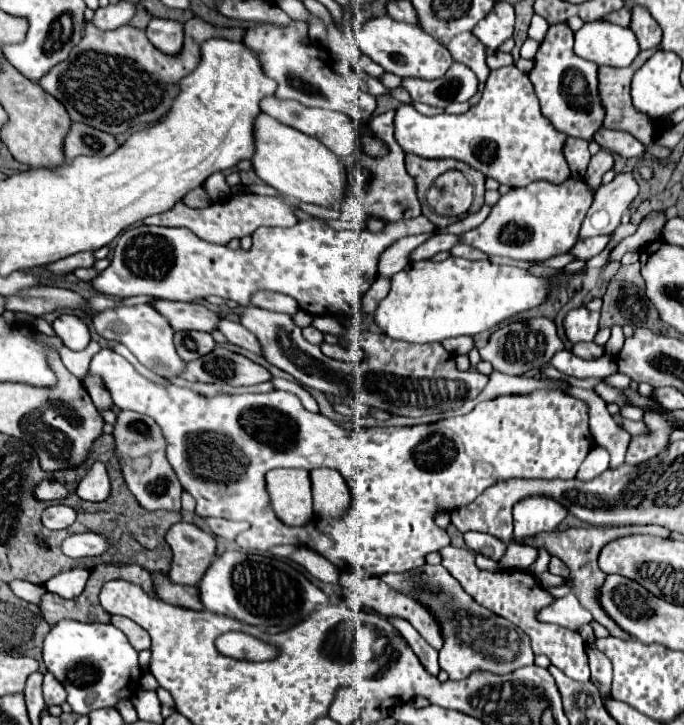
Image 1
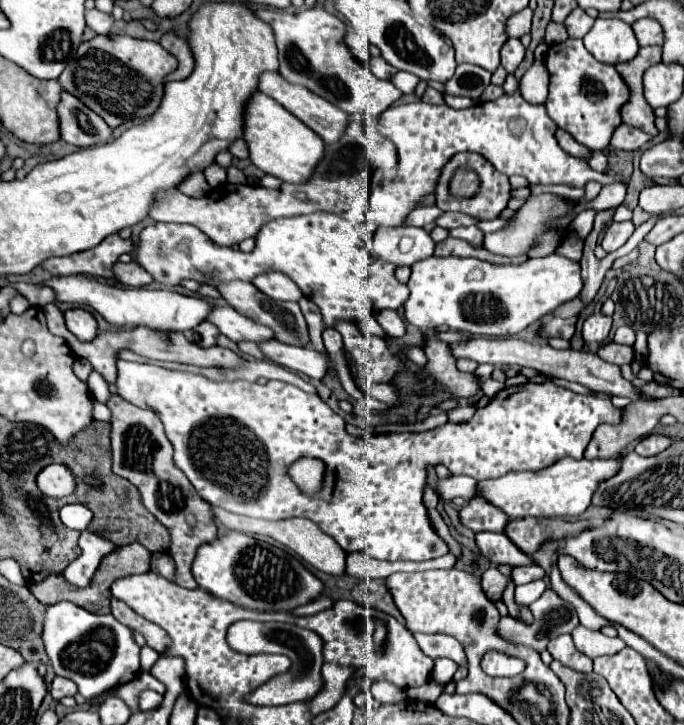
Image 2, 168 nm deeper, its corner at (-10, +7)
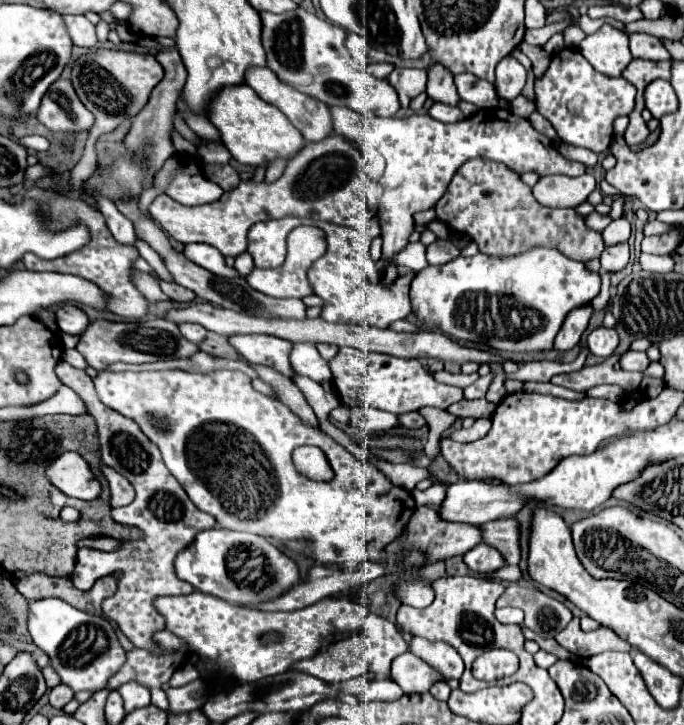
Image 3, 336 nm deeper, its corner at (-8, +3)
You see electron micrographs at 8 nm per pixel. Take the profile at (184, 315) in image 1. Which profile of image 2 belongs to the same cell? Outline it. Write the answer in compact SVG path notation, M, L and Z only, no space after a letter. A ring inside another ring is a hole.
M211 306L205 320L215 324L219 332L231 338L233 342L241 342L241 340L261 342L273 338L273 332L267 326L253 322L251 318L239 314L237 310L231 310L231 306Z

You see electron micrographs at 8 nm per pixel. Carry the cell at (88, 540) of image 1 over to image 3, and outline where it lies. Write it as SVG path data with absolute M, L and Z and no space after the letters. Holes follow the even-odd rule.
M61 360L55 366L57 378L69 386L83 402L87 412L95 418L97 424L97 438L99 438L99 452L101 452L101 472L109 482L111 490L111 518L123 526L133 526L141 530L141 536L137 540L123 540L121 546L113 552L97 552L81 548L77 552L75 570L71 576L71 582L77 590L91 590L91 586L105 576L111 576L115 572L121 572L121 584L117 586L117 592L103 600L103 612L109 616L119 630L137 646L157 652L157 646L153 642L153 632L163 630L165 622L161 614L157 614L153 606L153 598L157 596L181 596L191 594L193 586L181 582L175 576L173 560L179 550L189 546L193 538L201 530L209 530L215 526L215 518L197 510L193 502L189 502L189 496L179 486L179 482L169 474L161 460L159 448L139 430L139 426L117 414L115 410L109 410L103 406L95 394L95 386L91 378L85 374L85 370L77 370L65 360ZM107 464L107 466L105 466ZM111 466L111 468L109 468ZM117 470L117 472L115 472ZM123 476L133 484L129 484ZM135 488L135 490L133 490ZM137 492L137 496L135 496ZM135 498L135 500L133 500ZM129 504L129 506L127 506ZM125 506L125 508L117 508Z

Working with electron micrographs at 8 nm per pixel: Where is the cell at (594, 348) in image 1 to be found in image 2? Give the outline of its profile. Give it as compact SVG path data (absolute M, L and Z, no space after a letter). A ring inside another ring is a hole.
M607 342L603 346L599 346L597 350L599 358L611 362L611 364L629 364L631 358L633 358L633 348L631 346L623 346L623 344L617 344L617 342Z

